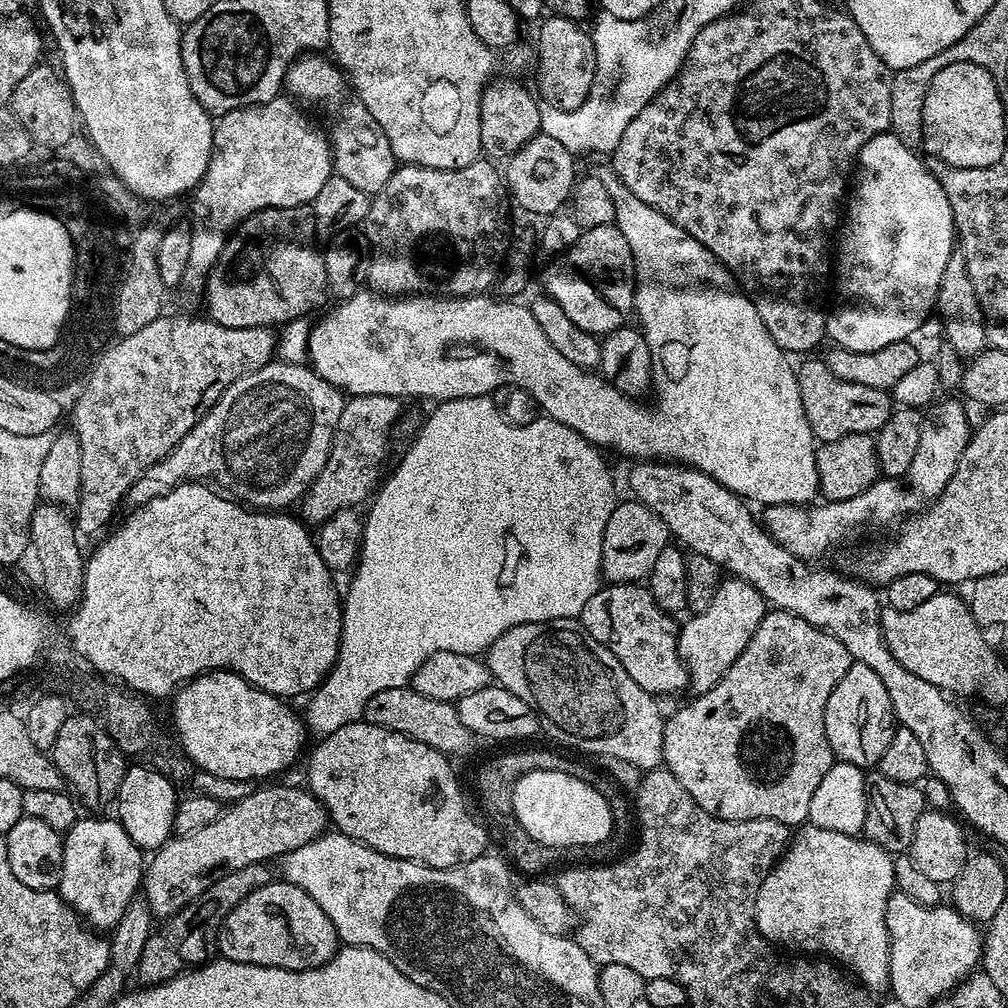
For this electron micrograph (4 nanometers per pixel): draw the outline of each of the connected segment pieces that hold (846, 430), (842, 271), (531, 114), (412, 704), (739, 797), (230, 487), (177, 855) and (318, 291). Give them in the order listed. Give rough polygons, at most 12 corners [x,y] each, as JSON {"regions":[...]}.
{"regions":[[[823,359],[796,368],[817,441],[875,434],[892,414],[885,389],[842,382]],[[870,138],[834,252],[827,339],[915,337],[958,237],[946,190]],[[516,80],[485,84],[480,151],[508,161],[540,132],[541,105]],[[382,690],[363,719],[445,754],[470,733],[455,703]],[[770,610],[664,721],[664,764],[723,820],[800,826],[834,763],[852,655]],[[303,363],[245,372],[156,465],[287,509],[345,393]],[[268,782],[151,853],[142,896],[181,912],[226,872],[283,858],[330,821]],[[311,207],[263,208],[202,285],[207,315],[271,328],[330,300]]]}

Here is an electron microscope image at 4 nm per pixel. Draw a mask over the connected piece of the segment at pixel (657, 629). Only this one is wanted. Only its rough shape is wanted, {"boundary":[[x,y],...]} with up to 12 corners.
{"boundary":[[643,583],[578,617],[651,696],[689,687],[678,624]]}

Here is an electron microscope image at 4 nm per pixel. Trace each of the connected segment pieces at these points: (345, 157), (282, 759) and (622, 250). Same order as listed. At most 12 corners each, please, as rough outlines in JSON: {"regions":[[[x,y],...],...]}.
{"regions":[[[297,56],[289,97],[332,119],[335,175],[380,192],[398,161],[339,64]],[[236,672],[175,693],[175,735],[220,780],[276,778],[306,725]],[[607,224],[581,231],[540,276],[580,330],[629,323],[636,263]]]}

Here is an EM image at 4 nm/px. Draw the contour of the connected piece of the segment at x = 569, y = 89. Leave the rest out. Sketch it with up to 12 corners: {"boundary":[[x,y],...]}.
{"boundary":[[539,21],[539,99],[573,112],[590,94],[596,51],[583,23]]}

